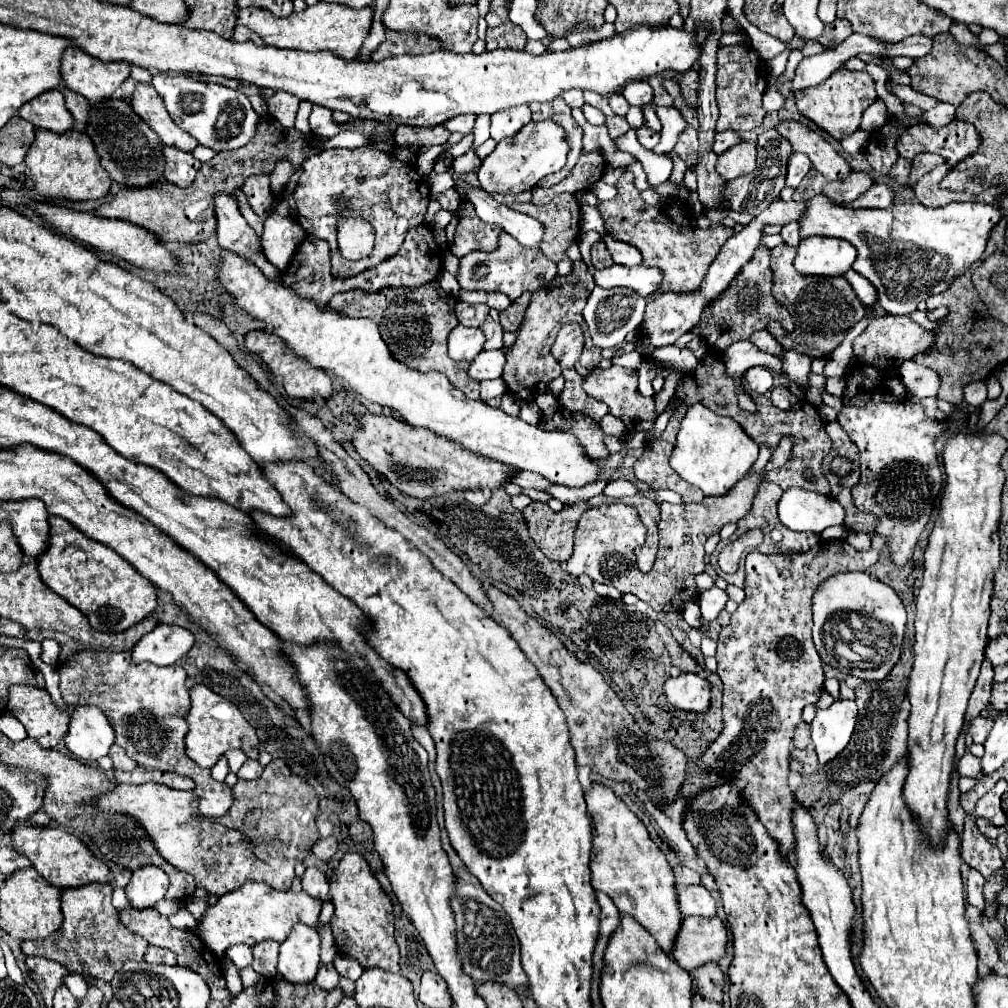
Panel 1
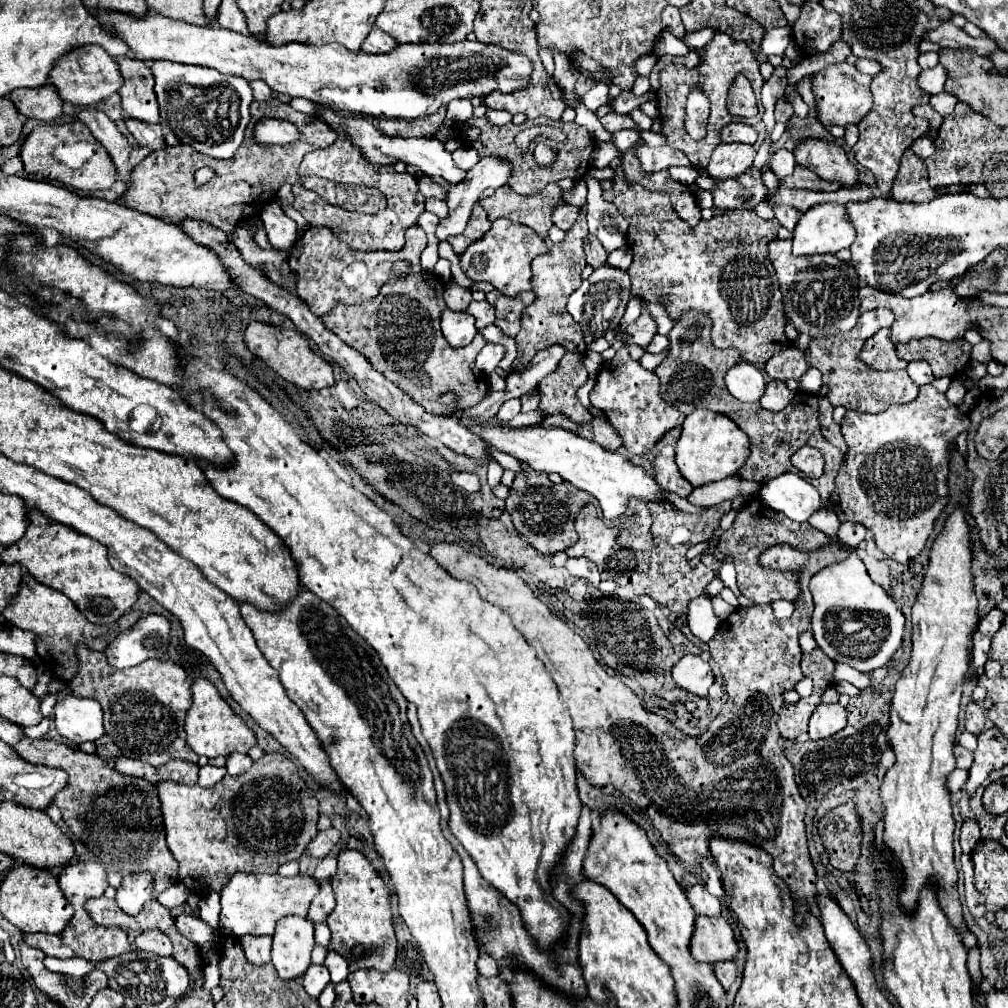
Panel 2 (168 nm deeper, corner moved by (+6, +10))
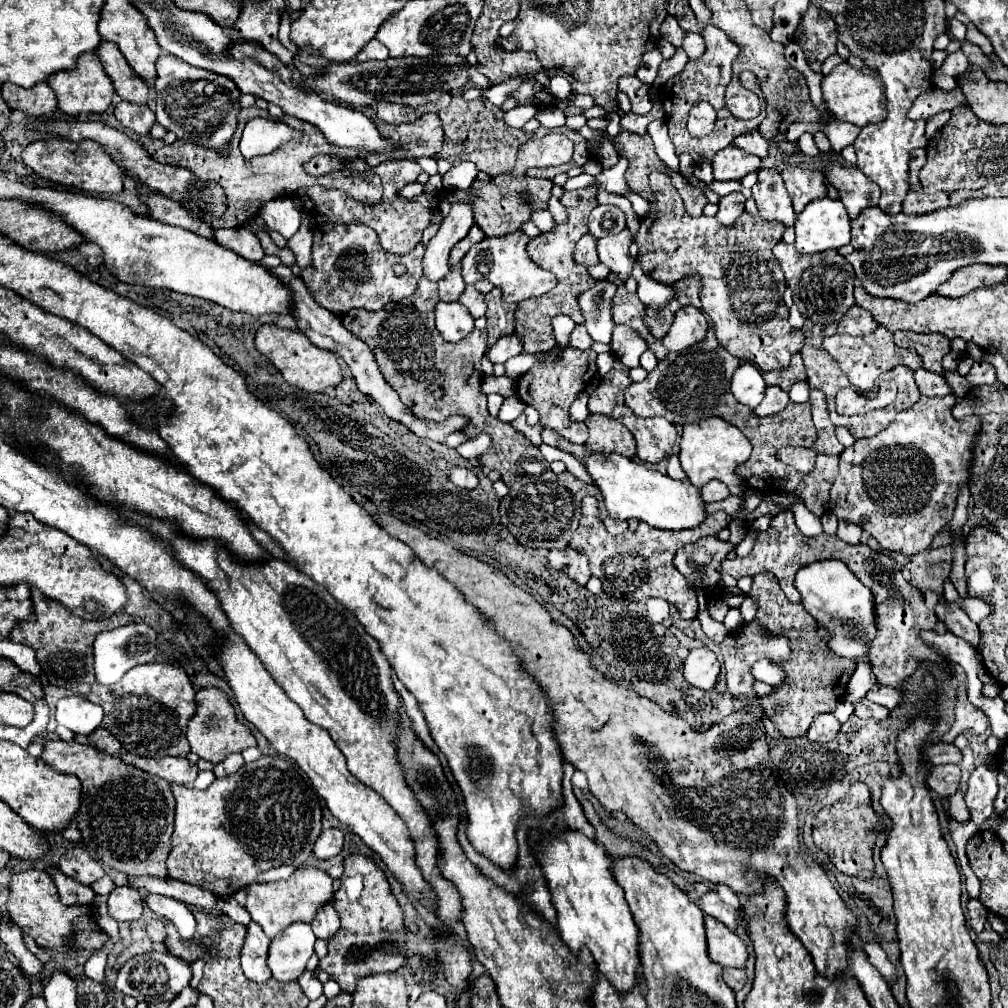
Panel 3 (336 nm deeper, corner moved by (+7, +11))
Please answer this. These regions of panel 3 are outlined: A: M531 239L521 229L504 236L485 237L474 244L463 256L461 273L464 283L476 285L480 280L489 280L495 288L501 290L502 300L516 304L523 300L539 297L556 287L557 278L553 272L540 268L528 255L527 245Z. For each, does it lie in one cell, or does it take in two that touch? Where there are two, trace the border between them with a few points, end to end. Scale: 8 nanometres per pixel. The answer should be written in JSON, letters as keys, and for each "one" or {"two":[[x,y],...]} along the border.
{"A":"one"}

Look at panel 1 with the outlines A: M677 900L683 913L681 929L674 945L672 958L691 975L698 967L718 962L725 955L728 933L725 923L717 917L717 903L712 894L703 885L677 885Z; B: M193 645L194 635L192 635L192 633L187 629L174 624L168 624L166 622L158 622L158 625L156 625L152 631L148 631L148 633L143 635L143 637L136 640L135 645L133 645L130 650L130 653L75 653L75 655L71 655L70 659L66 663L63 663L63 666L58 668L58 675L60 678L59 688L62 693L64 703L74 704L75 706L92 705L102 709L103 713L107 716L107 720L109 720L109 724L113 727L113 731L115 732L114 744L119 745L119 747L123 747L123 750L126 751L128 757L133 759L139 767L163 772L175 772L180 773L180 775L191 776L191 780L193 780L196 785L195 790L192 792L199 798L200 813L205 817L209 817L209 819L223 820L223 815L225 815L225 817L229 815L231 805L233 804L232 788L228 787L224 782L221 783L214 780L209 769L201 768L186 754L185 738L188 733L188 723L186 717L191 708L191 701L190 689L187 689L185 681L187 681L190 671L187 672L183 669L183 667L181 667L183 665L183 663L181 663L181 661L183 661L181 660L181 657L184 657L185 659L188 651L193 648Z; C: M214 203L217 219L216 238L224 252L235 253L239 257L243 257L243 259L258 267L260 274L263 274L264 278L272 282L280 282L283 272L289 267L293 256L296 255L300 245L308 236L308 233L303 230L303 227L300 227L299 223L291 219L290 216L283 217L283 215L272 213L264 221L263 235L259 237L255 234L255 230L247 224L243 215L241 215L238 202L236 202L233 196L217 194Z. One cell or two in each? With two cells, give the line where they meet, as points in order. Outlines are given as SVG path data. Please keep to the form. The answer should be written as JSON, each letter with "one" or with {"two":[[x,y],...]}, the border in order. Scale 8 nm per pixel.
{"A":{"two":[[684,916],[700,917],[716,916]]},"B":{"two":[[130,653],[130,660],[133,663],[145,661],[163,666],[180,663]]},"C":{"two":[[260,237],[263,254],[282,272]]}}

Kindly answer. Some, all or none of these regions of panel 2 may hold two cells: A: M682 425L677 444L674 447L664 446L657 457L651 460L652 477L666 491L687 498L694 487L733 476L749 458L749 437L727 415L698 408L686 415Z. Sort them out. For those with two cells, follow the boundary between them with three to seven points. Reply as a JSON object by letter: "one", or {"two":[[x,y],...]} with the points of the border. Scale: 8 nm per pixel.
{"A":{"two":[[674,447],[675,464],[680,474],[693,487]]}}

